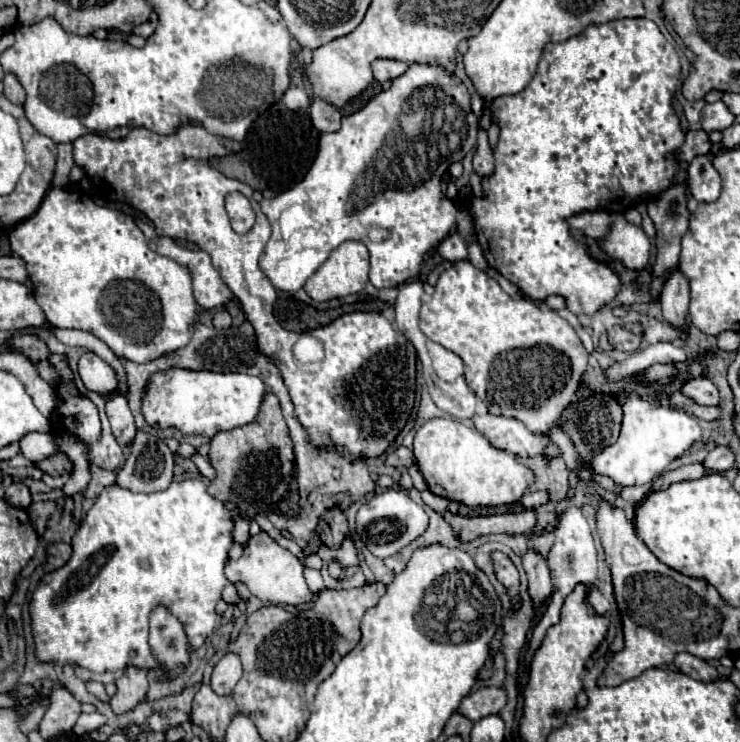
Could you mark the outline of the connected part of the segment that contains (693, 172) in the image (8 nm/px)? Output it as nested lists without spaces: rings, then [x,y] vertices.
[[[706,154],[696,156],[688,164],[686,172],[688,172],[688,188],[698,202],[714,202],[720,196],[722,180]]]

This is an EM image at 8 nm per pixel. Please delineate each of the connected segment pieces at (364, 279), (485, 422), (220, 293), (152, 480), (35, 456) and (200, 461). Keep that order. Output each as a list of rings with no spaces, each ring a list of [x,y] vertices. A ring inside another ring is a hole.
[[[356,240],[342,242],[306,282],[304,290],[318,302],[362,292],[368,284],[368,268],[368,248]]]
[[[484,414],[474,416],[474,426],[490,440],[492,446],[512,452],[522,458],[534,458],[534,456],[546,456],[548,460],[562,456],[558,444],[546,436],[546,434],[534,434],[530,432],[520,420]]]
[[[154,238],[150,242],[150,248],[190,268],[190,276],[194,276],[192,292],[202,308],[220,308],[233,298],[232,292],[212,265],[210,256],[203,250],[182,248],[172,238]]]
[[[138,430],[128,460],[118,472],[116,484],[130,492],[166,490],[174,476],[174,454],[154,434]]]
[[[38,432],[26,434],[20,440],[20,448],[22,448],[22,454],[34,464],[38,464],[58,452],[58,444],[52,438],[52,434],[38,434]]]
[[[196,450],[194,454],[192,454],[192,462],[194,462],[196,466],[198,466],[198,470],[200,470],[200,474],[202,474],[202,476],[206,476],[208,480],[212,480],[212,478],[216,476],[216,472],[214,472],[214,468],[210,466],[210,462],[208,462],[208,460],[204,458],[204,456],[200,456],[200,454],[198,454],[198,450]]]

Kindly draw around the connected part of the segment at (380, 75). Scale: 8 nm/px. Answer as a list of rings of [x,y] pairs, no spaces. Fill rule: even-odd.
[[[376,60],[372,64],[374,70],[374,80],[378,82],[386,82],[386,80],[394,80],[398,76],[402,76],[406,72],[408,64],[400,62],[400,60]]]

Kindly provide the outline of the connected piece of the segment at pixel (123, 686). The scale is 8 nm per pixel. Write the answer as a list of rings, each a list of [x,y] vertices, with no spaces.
[[[130,666],[126,674],[116,682],[116,686],[118,686],[118,692],[116,696],[112,696],[110,706],[114,714],[126,714],[146,698],[146,692],[148,692],[146,672],[142,668]]]

